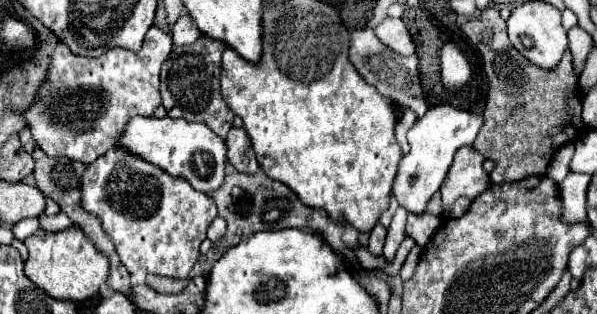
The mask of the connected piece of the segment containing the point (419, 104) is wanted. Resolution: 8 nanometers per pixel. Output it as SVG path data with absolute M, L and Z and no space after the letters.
M370 27L366 29L356 29L352 33L352 45L350 45L350 61L354 63L354 67L358 69L358 73L364 77L366 83L374 85L378 89L378 93L382 97L386 97L388 101L402 105L404 109L412 109L418 117L424 113L424 109L428 109L426 101L424 101L424 91L420 85L420 77L418 77L418 55L410 55L404 57L396 51L392 51L390 47L386 47Z

